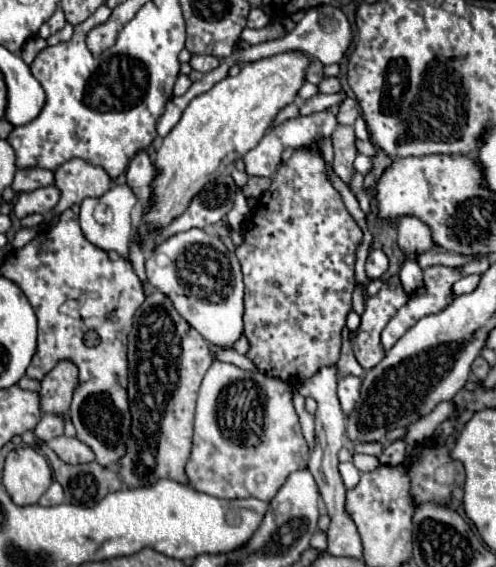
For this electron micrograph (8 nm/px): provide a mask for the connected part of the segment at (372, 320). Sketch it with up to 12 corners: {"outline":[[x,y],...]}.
{"outline":[[399,279],[365,299],[351,337],[365,371],[385,357],[381,331],[409,299]]}

